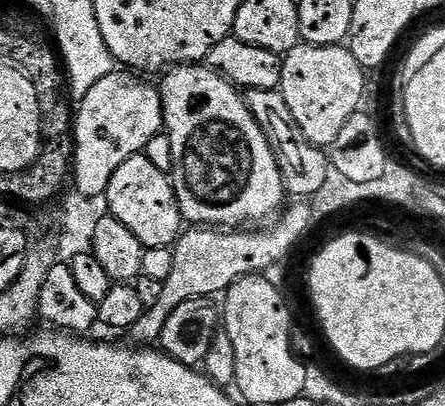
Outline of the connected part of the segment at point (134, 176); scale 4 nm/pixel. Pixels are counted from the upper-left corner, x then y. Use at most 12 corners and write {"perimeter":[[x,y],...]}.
{"perimeter":[[132,155],[107,186],[110,218],[144,249],[185,227],[168,172]]}

